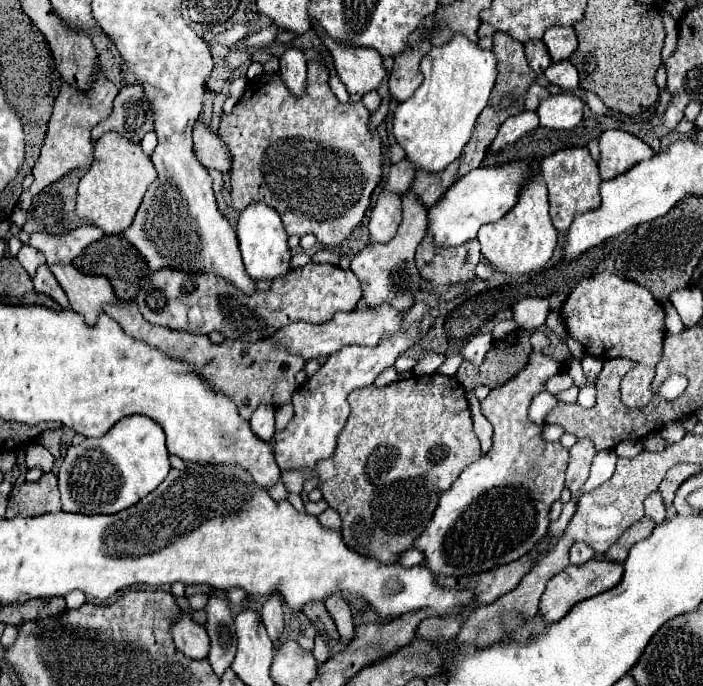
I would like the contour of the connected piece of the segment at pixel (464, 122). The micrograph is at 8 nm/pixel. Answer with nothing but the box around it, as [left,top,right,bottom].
[394,35,496,171]

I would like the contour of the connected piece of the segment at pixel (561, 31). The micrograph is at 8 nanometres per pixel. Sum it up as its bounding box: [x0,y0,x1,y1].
[542,25,578,61]

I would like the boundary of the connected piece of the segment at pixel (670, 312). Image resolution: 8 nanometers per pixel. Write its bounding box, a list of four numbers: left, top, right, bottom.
[664,303,684,333]

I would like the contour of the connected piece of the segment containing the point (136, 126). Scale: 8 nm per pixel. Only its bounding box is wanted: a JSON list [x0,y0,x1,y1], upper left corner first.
[92,85,154,141]

